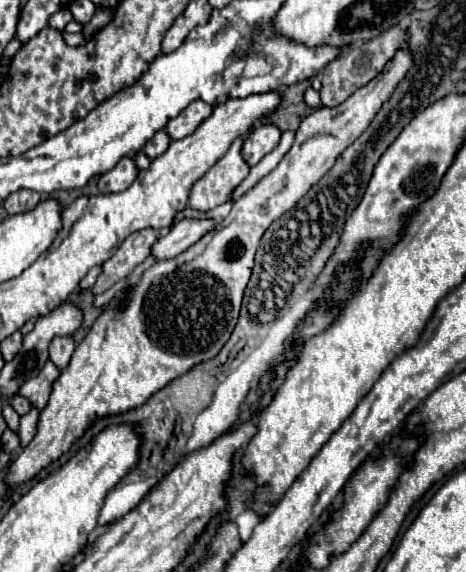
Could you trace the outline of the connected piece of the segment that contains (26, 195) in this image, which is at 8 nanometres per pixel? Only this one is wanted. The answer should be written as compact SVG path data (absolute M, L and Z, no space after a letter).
M21 189L13 195L9 195L5 199L5 209L15 215L15 213L27 213L31 209L37 207L37 203L41 201L41 195L37 191L27 191L27 189Z

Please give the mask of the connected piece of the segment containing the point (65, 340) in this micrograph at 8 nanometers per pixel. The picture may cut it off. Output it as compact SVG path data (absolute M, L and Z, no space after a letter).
M59 337L59 339L53 339L53 341L51 341L49 359L51 359L59 369L65 369L67 363L71 361L73 351L75 351L73 339L71 339L71 337Z

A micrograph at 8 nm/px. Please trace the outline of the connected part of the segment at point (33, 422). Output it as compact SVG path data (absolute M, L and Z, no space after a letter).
M33 407L27 415L21 417L21 427L19 427L19 437L21 437L21 447L27 447L29 441L35 437L37 433L37 421L39 421L39 415L41 415L41 409Z

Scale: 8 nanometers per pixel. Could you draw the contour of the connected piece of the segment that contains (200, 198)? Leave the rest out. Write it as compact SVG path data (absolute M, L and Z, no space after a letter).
M237 137L229 151L199 179L189 193L189 207L211 211L225 203L231 191L249 175L249 165L241 155L245 137Z

